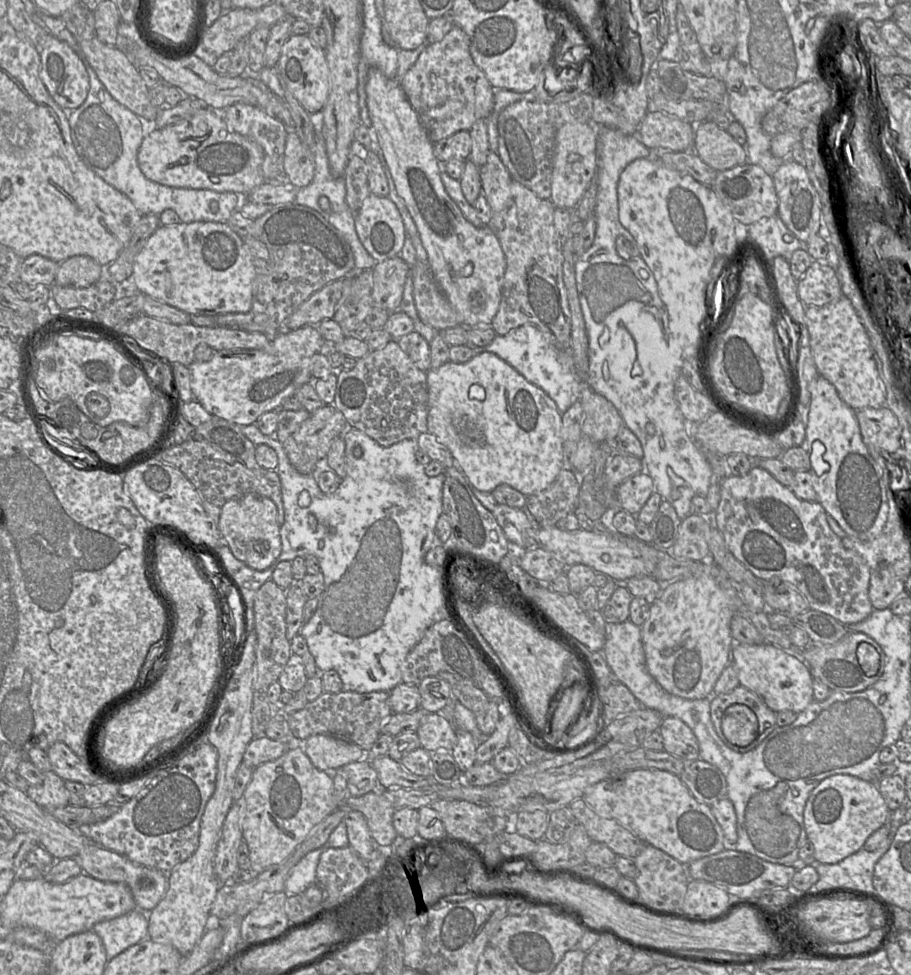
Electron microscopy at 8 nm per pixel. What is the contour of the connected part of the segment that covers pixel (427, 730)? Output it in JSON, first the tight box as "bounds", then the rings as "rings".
{"bounds":[416,713,457,751],"rings":[[[426,713],[416,731],[421,748],[429,751],[451,751],[457,743],[456,727],[442,713]]]}

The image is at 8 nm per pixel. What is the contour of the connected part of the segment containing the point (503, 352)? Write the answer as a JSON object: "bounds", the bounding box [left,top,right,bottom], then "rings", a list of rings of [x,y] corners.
{"bounds":[472,324,581,415],"rings":[[[525,324],[506,335],[496,335],[489,345],[472,349],[474,355],[490,352],[504,360],[529,383],[543,390],[555,402],[561,415],[580,401],[581,387],[575,372],[572,348],[568,352],[561,352],[534,325]]]}

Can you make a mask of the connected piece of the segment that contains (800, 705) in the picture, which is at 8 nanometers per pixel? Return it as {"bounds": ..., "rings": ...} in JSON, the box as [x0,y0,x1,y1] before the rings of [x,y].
{"bounds":[731,643,814,713],"rings":[[[735,643],[731,651],[739,684],[759,695],[774,712],[789,710],[800,713],[814,700],[813,676],[807,664],[771,643]]]}

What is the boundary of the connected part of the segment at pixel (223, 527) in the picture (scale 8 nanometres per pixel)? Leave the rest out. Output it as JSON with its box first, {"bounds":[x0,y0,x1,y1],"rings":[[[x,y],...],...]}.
{"bounds":[218,494,282,571],"rings":[[[245,494],[224,503],[218,527],[232,554],[257,571],[269,568],[282,550],[278,510],[272,500],[256,494]]]}

